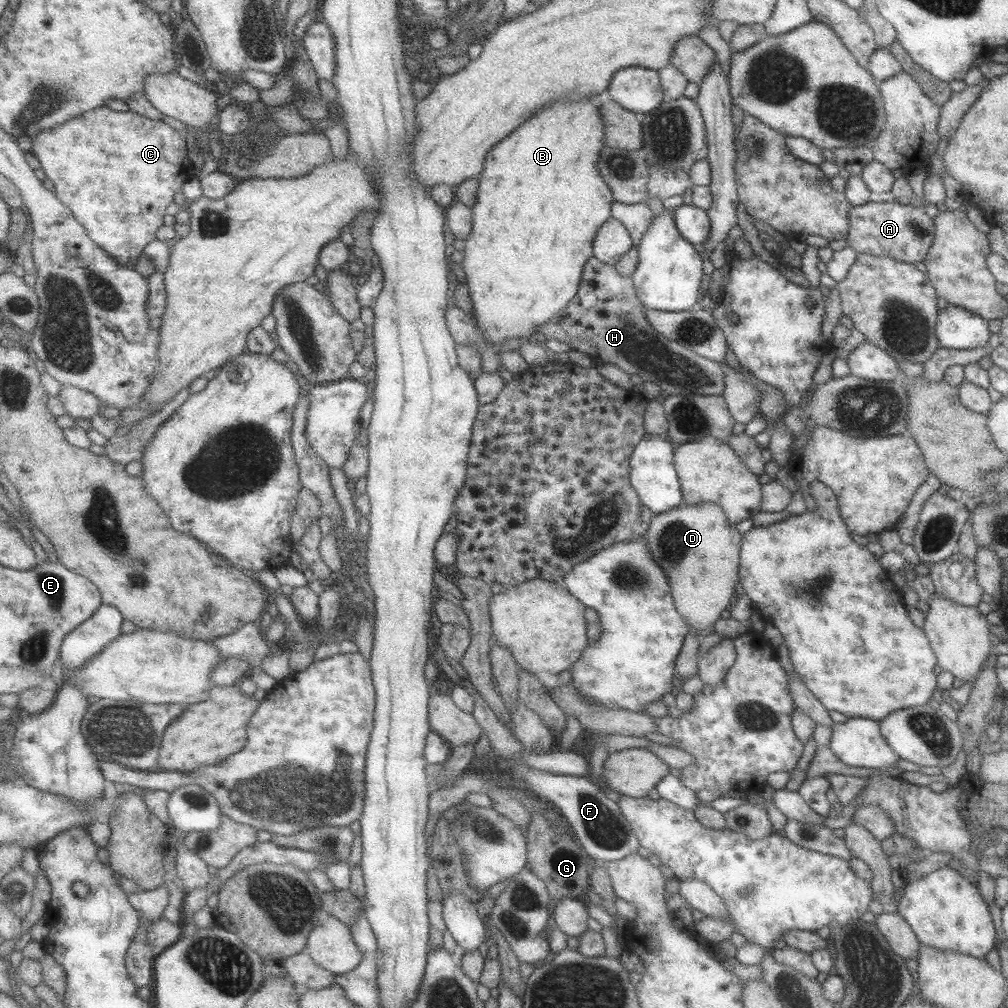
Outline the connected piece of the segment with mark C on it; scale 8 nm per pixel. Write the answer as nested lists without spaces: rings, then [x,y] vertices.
[[[107,105],[98,107],[32,139],[35,156],[55,185],[58,197],[73,209],[78,220],[89,229],[90,236],[117,257],[122,267],[134,269],[139,264],[146,246],[158,238],[164,216],[170,214],[170,206],[175,204],[182,186],[194,178],[194,162],[184,134],[171,121],[156,120],[131,108],[118,111]]]

